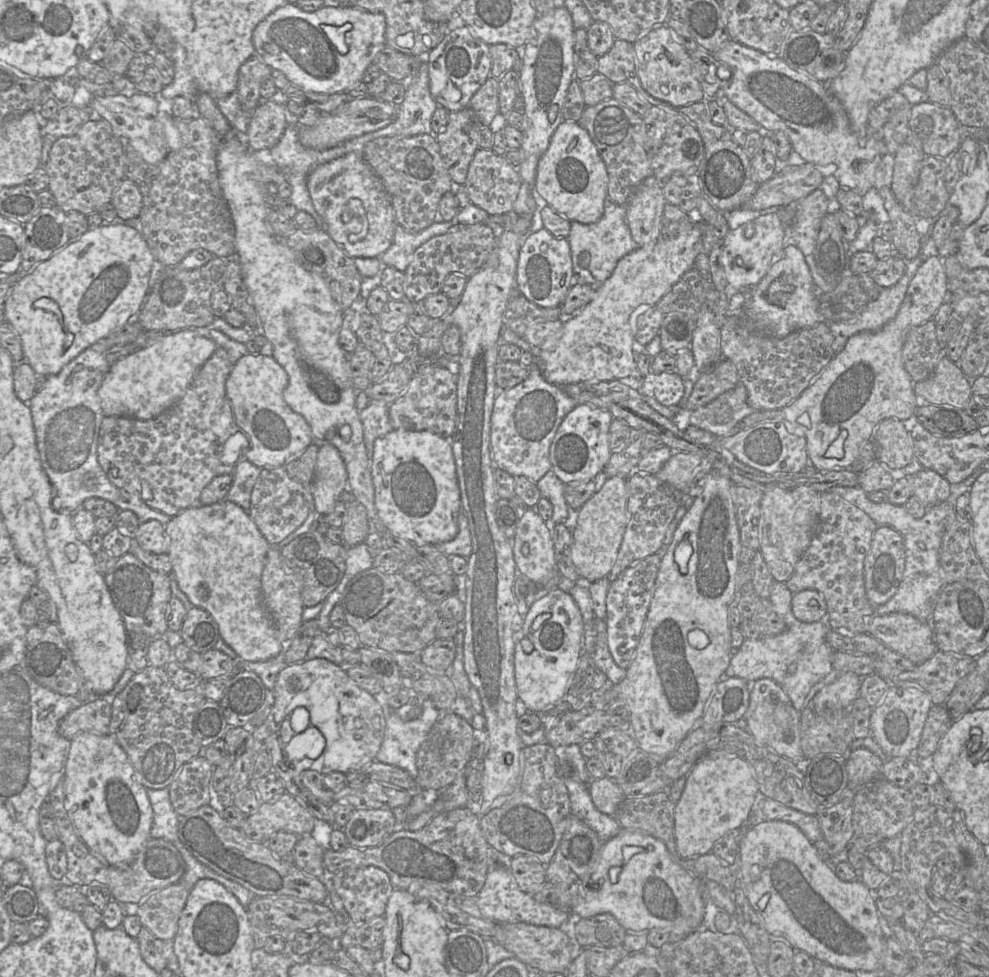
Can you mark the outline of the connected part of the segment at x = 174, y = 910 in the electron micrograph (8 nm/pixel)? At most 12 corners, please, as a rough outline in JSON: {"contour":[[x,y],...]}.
{"contour":[[176,883],[136,911],[160,940],[173,940],[189,892]]}

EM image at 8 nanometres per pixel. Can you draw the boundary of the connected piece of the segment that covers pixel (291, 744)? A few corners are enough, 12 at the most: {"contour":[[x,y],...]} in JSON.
{"contour":[[310,725],[285,745],[291,760],[316,760],[326,747]]}

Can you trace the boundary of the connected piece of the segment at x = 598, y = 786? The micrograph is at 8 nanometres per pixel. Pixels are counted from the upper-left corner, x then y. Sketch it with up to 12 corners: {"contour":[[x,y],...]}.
{"contour":[[593,779],[593,804],[615,816],[625,799],[615,779]]}

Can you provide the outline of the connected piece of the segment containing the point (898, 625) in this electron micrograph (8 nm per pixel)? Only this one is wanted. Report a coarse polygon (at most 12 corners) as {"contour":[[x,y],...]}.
{"contour":[[874,614],[867,633],[914,664],[938,649],[932,624]]}

